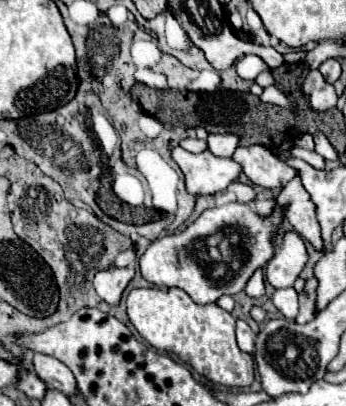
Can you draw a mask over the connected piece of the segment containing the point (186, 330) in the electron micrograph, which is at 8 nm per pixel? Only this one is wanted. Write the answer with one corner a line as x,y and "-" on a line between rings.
133,289
127,297
127,315
147,343
191,365
209,381
225,387
253,383
253,357
237,347
235,319
219,305
195,305
181,289

